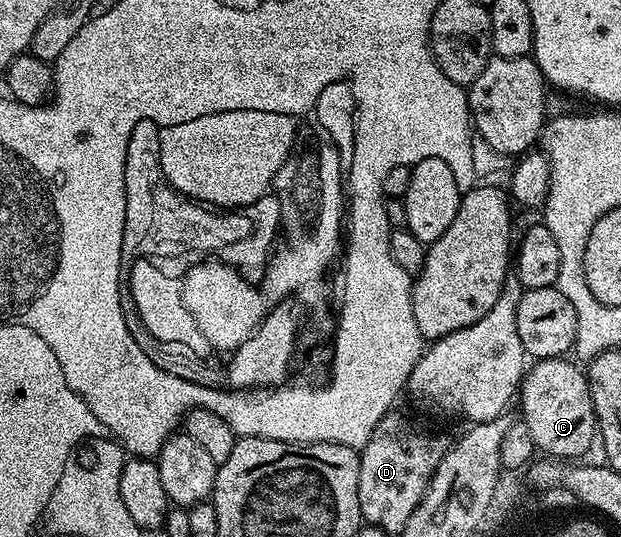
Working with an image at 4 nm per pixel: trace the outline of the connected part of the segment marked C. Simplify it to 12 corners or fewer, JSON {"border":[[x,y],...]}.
{"border":[[535,360],[521,420],[543,454],[578,459],[596,441],[587,374]]}

